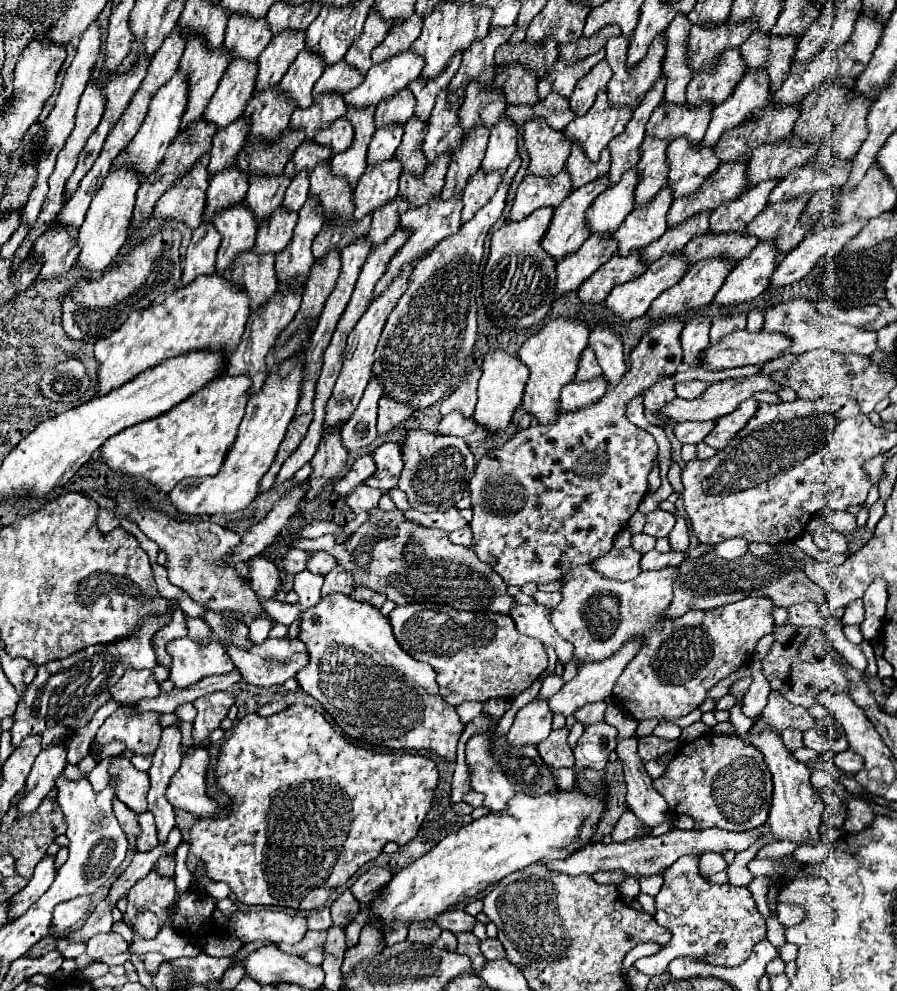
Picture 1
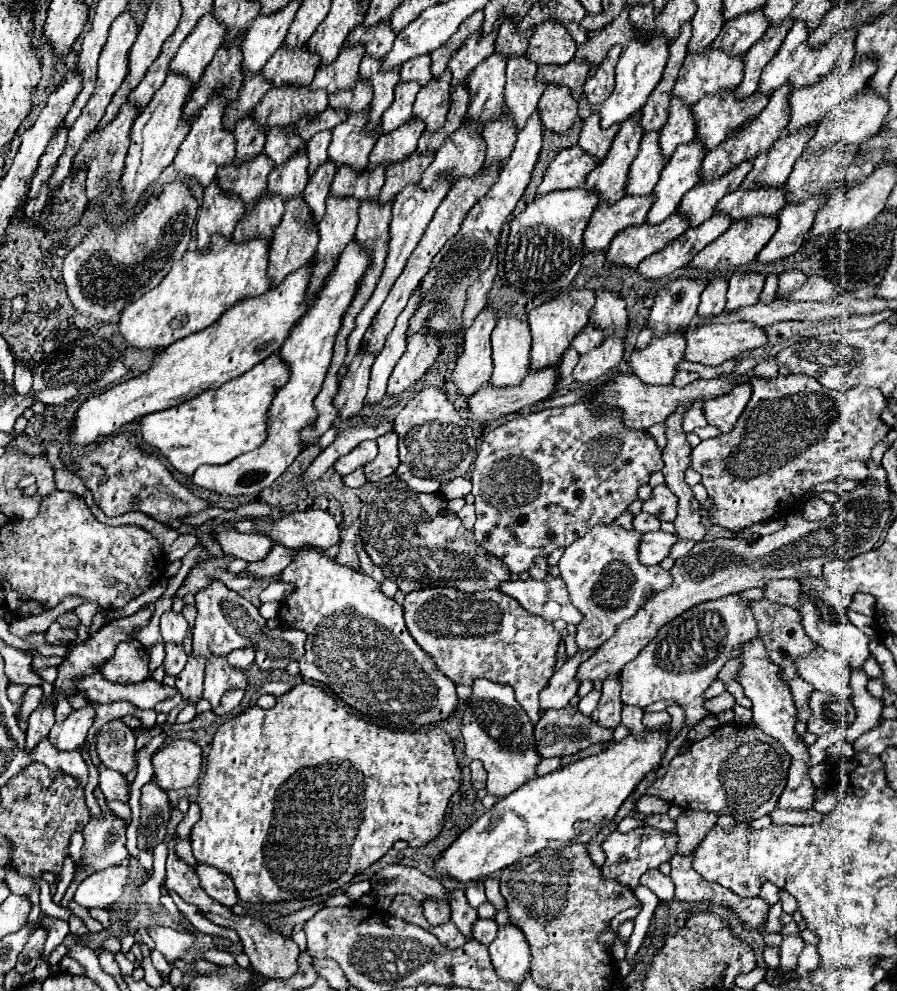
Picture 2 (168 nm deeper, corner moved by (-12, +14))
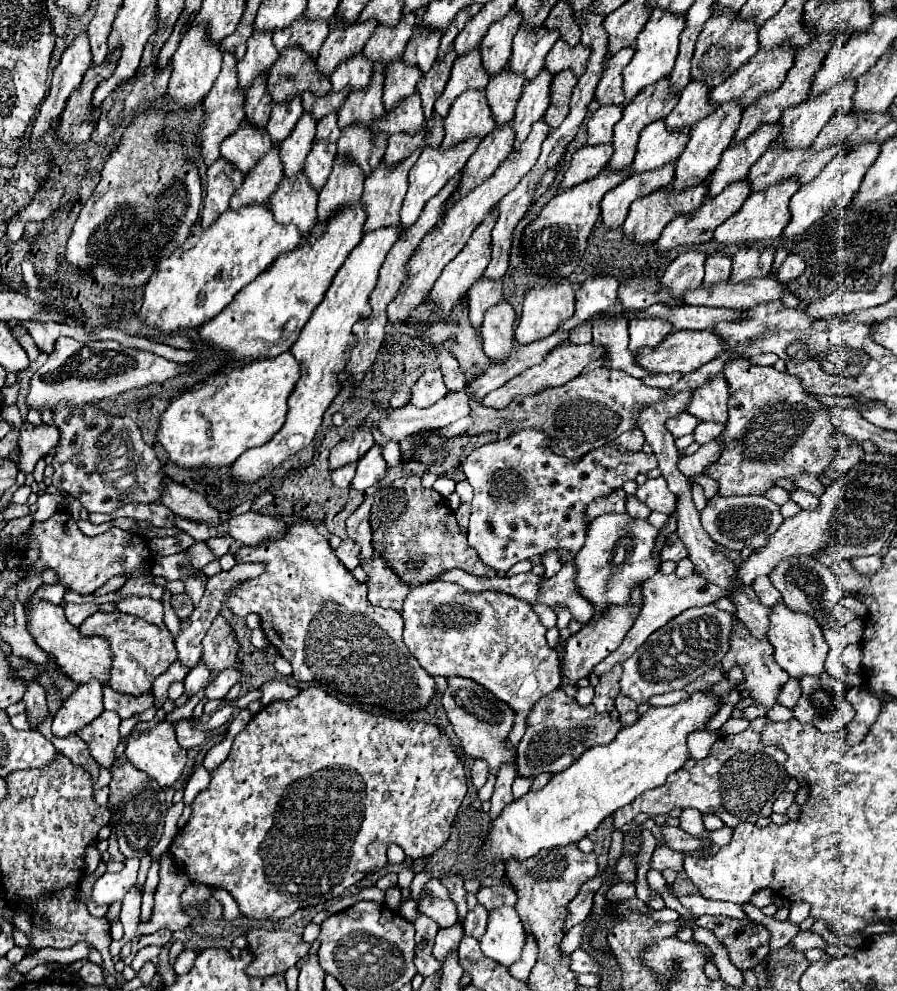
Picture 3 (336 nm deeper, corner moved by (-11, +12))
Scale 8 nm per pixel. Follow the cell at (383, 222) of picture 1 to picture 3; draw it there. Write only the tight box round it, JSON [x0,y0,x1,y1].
[384,131,426,167]

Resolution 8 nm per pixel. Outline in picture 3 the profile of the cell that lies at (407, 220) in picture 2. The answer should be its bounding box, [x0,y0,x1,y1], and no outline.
[400,143,478,227]

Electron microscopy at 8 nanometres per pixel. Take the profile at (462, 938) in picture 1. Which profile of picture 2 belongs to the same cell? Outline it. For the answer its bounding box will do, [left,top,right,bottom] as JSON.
[449,889,477,939]

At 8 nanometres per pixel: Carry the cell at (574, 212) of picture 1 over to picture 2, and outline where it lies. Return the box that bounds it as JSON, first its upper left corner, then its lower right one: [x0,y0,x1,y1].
[585,115,641,203]

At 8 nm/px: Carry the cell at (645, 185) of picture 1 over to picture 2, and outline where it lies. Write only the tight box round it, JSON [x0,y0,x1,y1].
[659,97,697,157]

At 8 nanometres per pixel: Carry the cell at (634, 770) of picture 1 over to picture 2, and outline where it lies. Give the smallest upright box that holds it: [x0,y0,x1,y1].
[621,705,645,735]

